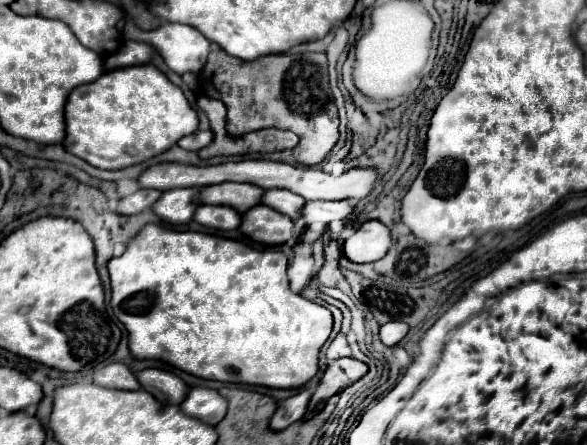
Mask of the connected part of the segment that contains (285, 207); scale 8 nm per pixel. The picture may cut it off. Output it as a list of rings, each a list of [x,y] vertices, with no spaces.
[[[268,189],[262,195],[262,203],[276,209],[278,213],[284,213],[290,219],[298,221],[302,217],[302,207],[306,205],[306,199],[294,195],[286,189]]]

